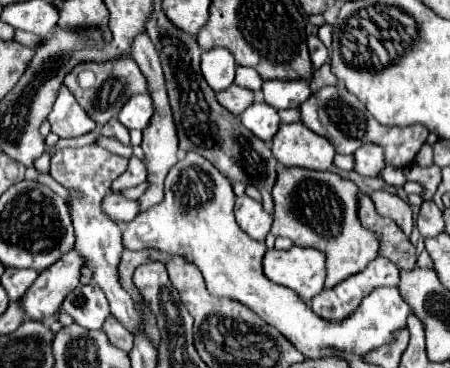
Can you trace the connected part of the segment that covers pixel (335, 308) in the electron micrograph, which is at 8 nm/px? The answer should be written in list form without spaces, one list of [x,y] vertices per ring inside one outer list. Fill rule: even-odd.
[[[374,258],[364,272],[358,272],[344,282],[340,282],[336,288],[324,288],[310,308],[314,314],[328,322],[338,322],[354,314],[374,288],[380,286],[396,286],[400,282],[400,270],[386,258]]]

